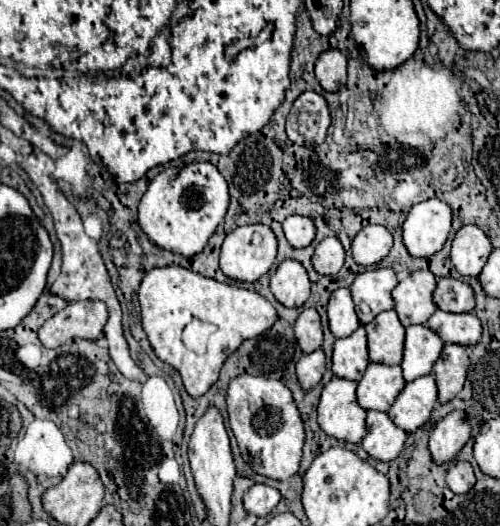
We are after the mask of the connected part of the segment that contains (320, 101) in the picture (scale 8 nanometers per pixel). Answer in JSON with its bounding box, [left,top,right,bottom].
[287,91,331,145]

